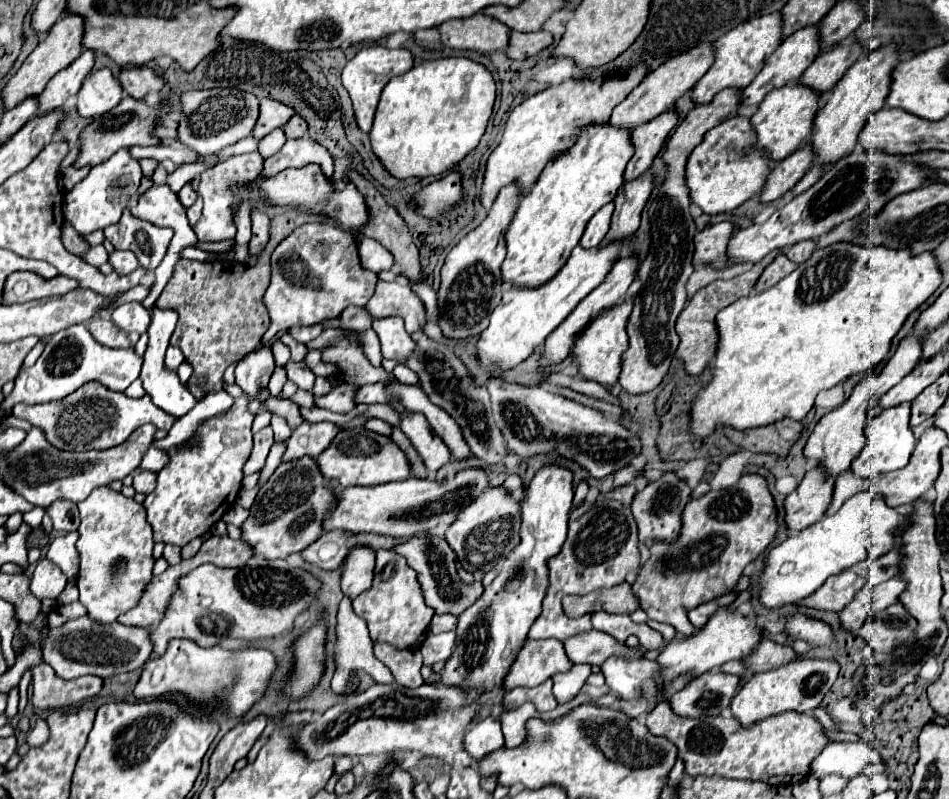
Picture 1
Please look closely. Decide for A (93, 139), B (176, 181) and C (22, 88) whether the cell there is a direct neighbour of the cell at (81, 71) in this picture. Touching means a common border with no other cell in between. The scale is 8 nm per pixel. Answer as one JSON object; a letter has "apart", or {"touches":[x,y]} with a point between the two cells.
{"A":"apart","B":"apart","C":{"touches":[61,70]}}

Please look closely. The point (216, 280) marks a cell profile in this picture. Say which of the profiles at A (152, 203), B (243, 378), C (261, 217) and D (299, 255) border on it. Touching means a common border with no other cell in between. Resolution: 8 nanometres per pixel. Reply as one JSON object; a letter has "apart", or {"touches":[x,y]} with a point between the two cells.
{"A":{"touches":[168,281]},"B":{"touches":[250,351]},"C":{"touches":[269,233]},"D":{"touches":[270,272]}}

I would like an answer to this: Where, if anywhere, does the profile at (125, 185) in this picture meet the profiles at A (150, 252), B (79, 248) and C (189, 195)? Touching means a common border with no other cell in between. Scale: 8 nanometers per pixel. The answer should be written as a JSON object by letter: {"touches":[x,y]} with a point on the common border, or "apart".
{"A":{"touches":[117,222]},"B":{"touches":[75,229]},"C":"apart"}

